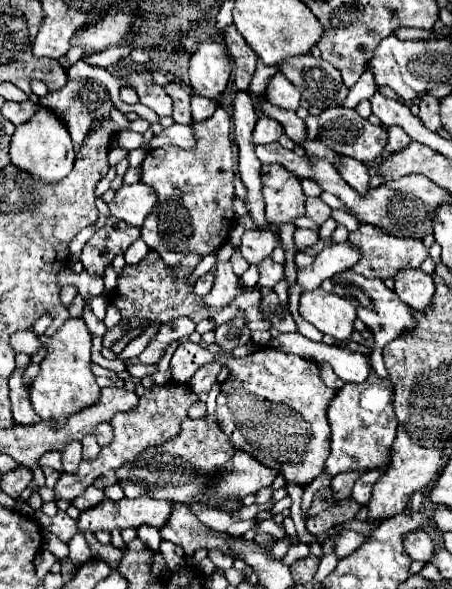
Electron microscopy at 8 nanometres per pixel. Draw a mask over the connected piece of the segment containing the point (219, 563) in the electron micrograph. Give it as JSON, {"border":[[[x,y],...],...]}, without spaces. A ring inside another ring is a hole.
{"border":[[[211,550],[211,552],[209,552],[209,558],[213,560],[213,564],[215,564],[219,570],[229,570],[229,568],[233,566],[233,558],[227,556],[227,554],[223,554],[223,552],[219,552],[219,550]]]}

